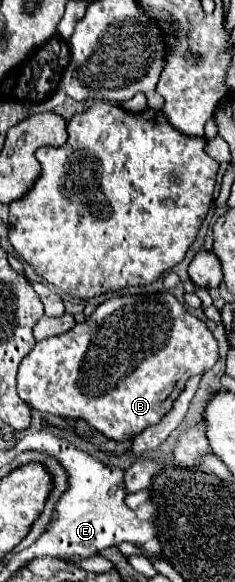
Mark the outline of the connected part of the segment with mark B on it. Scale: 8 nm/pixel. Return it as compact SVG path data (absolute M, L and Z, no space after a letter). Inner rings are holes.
M169 291L161 293L161 295L133 295L133 297L111 297L107 299L105 303L101 303L89 317L85 323L77 323L71 331L63 333L63 335L57 335L57 337L49 337L45 341L39 341L33 351L21 361L19 365L19 373L17 373L17 393L19 397L35 407L37 411L43 411L43 413L53 413L53 415L59 415L59 417L79 417L79 419L85 419L91 427L95 427L97 431L101 431L105 437L113 439L113 441L127 441L127 439L133 439L137 437L141 431L145 431L147 427L153 427L157 423L161 423L161 419L171 411L173 407L173 397L177 399L179 393L183 391L185 383L189 377L195 377L195 375L203 375L207 373L219 359L219 345L217 345L217 339L213 337L213 333L209 331L209 327L193 317L183 303L179 303Z

